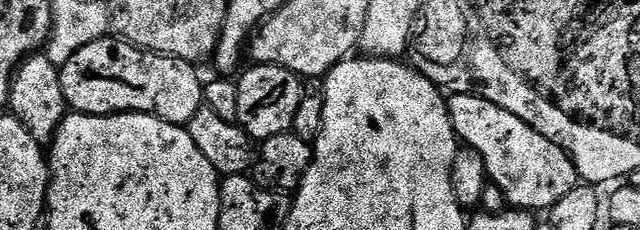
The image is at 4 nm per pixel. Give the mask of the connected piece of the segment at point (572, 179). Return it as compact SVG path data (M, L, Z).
M452 93L447 98L447 107L456 134L466 145L481 152L488 179L492 183L500 181L499 190L507 197L508 207L547 212L562 198L569 196L573 187L580 185L579 173L567 152L521 120L521 116L505 112L505 108L477 94Z

